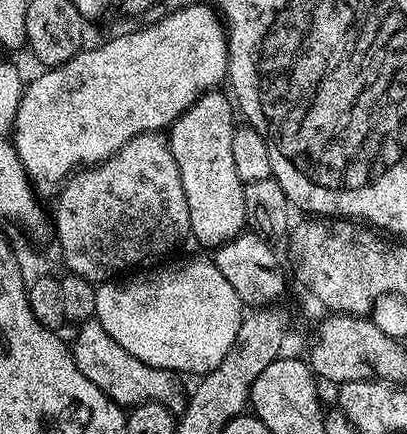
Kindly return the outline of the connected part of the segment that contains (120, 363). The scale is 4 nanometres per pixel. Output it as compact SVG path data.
M89 319L79 326L76 338L70 341L72 358L78 363L78 371L98 387L98 391L105 393L110 400L121 407L141 405L147 401L162 403L173 413L180 414L184 410L186 400L186 388L179 376L170 369L150 367L150 363L142 363L142 359L134 359L126 347L118 347L110 335L102 327L102 323L95 319Z

